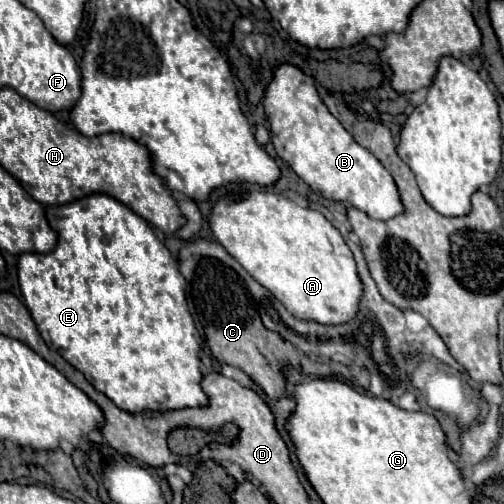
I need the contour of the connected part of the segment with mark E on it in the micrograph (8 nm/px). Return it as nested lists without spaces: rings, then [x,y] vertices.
[[[89,194],[83,200],[69,202],[67,206],[47,206],[47,220],[51,228],[57,232],[57,246],[49,254],[21,254],[17,260],[17,276],[19,276],[19,288],[23,292],[23,301],[28,312],[33,318],[41,338],[45,344],[59,352],[73,368],[83,372],[83,376],[109,400],[113,400],[121,410],[127,412],[143,412],[143,410],[179,410],[187,406],[205,406],[207,396],[201,390],[201,370],[199,370],[199,348],[201,348],[201,336],[195,330],[193,318],[189,314],[187,302],[185,302],[185,278],[181,276],[175,258],[165,248],[165,244],[155,236],[155,232],[149,228],[149,224],[137,216],[131,208],[121,204],[119,200],[107,196],[107,194]]]

